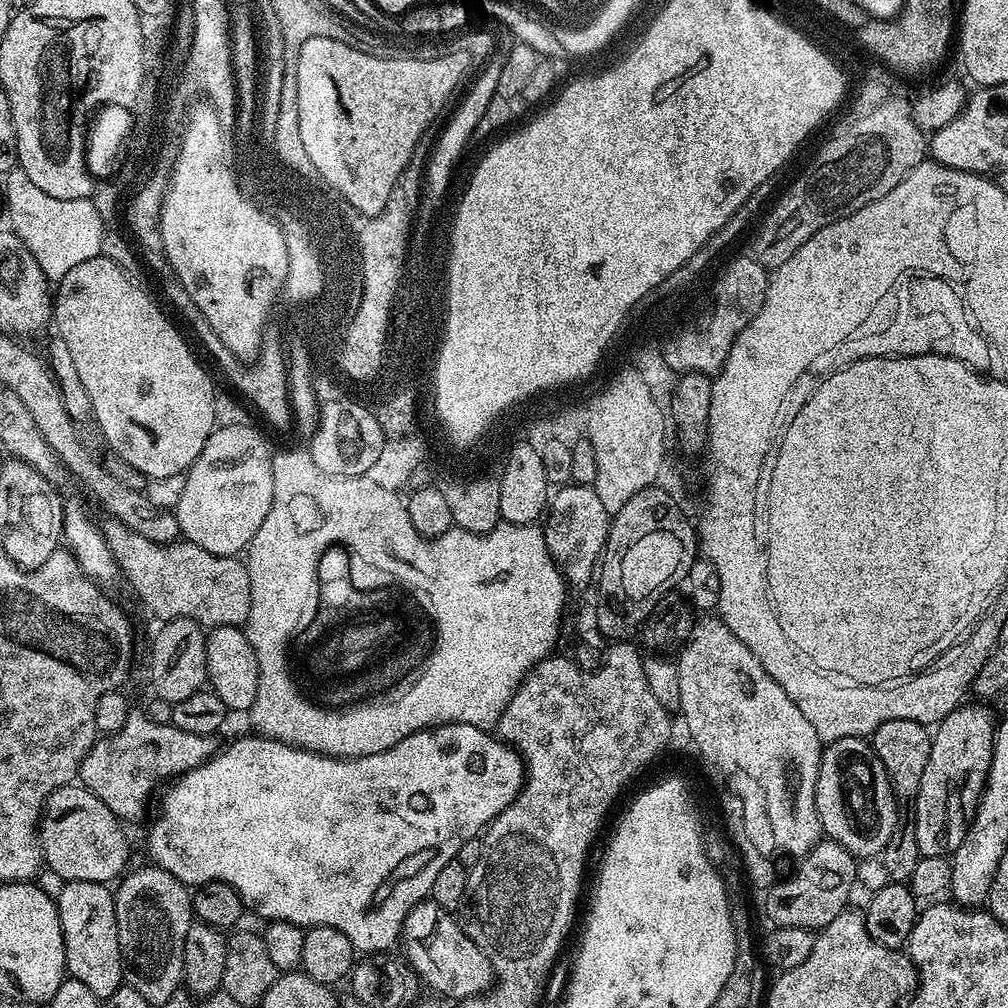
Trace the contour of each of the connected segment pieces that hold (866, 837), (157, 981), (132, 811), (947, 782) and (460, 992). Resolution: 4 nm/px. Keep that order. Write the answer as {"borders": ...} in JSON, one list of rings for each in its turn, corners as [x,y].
{"borders":[[[[851,736],[834,740],[821,751],[820,769],[816,779],[816,809],[820,827],[827,839],[838,842],[857,858],[880,856],[898,823],[896,807],[898,801],[892,792],[892,781],[888,779],[883,762],[867,739]]],[[[155,866],[147,867],[137,872],[129,871],[115,885],[118,946],[122,954],[124,984],[138,990],[146,1002],[163,1006],[170,994],[182,988],[182,946],[186,930],[194,923],[192,892],[189,885],[178,882],[174,874]]],[[[133,711],[125,725],[117,732],[101,735],[86,758],[80,763],[78,780],[95,796],[102,798],[106,806],[121,821],[136,820],[148,808],[148,799],[157,791],[156,783],[171,781],[189,772],[191,768],[209,760],[218,751],[216,736],[199,736],[183,732],[172,724],[154,722],[143,711]]],[[[965,703],[963,706],[955,708],[945,720],[941,720],[935,725],[932,732],[932,749],[930,758],[926,762],[926,774],[918,782],[914,807],[914,819],[916,821],[916,837],[918,838],[918,850],[923,856],[945,856],[955,852],[956,848],[966,838],[968,823],[972,821],[972,816],[976,812],[976,807],[980,801],[980,795],[984,789],[984,783],[990,770],[990,758],[992,757],[992,743],[996,733],[994,723],[994,712],[988,708],[983,708],[983,703]]],[[[430,898],[420,901],[410,910],[404,920],[402,945],[408,964],[425,985],[428,984],[441,997],[453,996],[456,1002],[468,996],[479,996],[487,992],[494,983],[492,963],[488,956],[474,946],[463,927],[449,909],[438,906]]]]}

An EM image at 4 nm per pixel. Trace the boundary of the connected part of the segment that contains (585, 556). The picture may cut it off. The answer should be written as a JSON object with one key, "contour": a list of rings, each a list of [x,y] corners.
{"contour":[[[561,485],[551,495],[544,518],[544,541],[571,587],[584,586],[591,578],[593,581],[609,534],[611,517],[591,485]]]}

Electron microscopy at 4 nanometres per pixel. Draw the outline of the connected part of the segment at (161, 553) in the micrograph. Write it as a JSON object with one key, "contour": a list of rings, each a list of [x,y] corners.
{"contour":[[[108,518],[105,521],[102,524],[102,531],[123,579],[128,579],[128,584],[136,591],[137,598],[158,618],[157,621],[186,617],[208,630],[220,625],[241,627],[247,623],[250,606],[250,574],[243,559],[236,556],[215,556],[210,554],[210,550],[202,550],[202,546],[192,544],[185,539],[170,544],[150,542],[150,538],[142,538],[142,534],[130,530],[121,520]]]}

